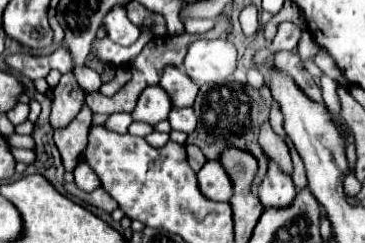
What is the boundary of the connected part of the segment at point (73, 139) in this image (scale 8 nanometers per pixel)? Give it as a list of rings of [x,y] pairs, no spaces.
[[[84,103],[80,113],[62,129],[54,131],[54,143],[62,155],[64,167],[74,169],[78,165],[80,153],[86,149],[88,143],[88,131],[90,131],[90,121],[92,121],[92,111]]]

